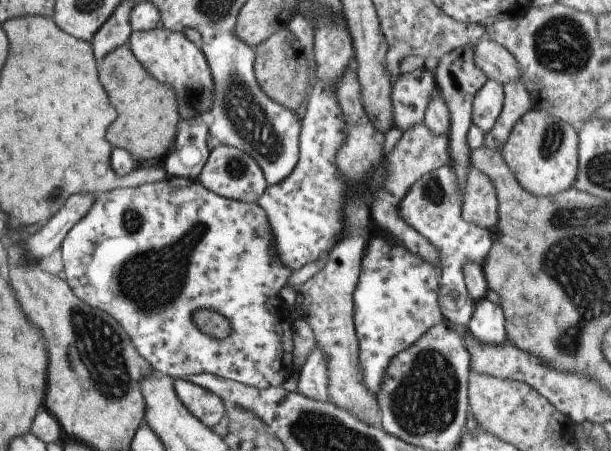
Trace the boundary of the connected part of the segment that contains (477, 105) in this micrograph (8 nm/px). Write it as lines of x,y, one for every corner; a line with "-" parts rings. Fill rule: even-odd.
487,79
472,100
472,122
487,134
504,107
504,88
496,80

